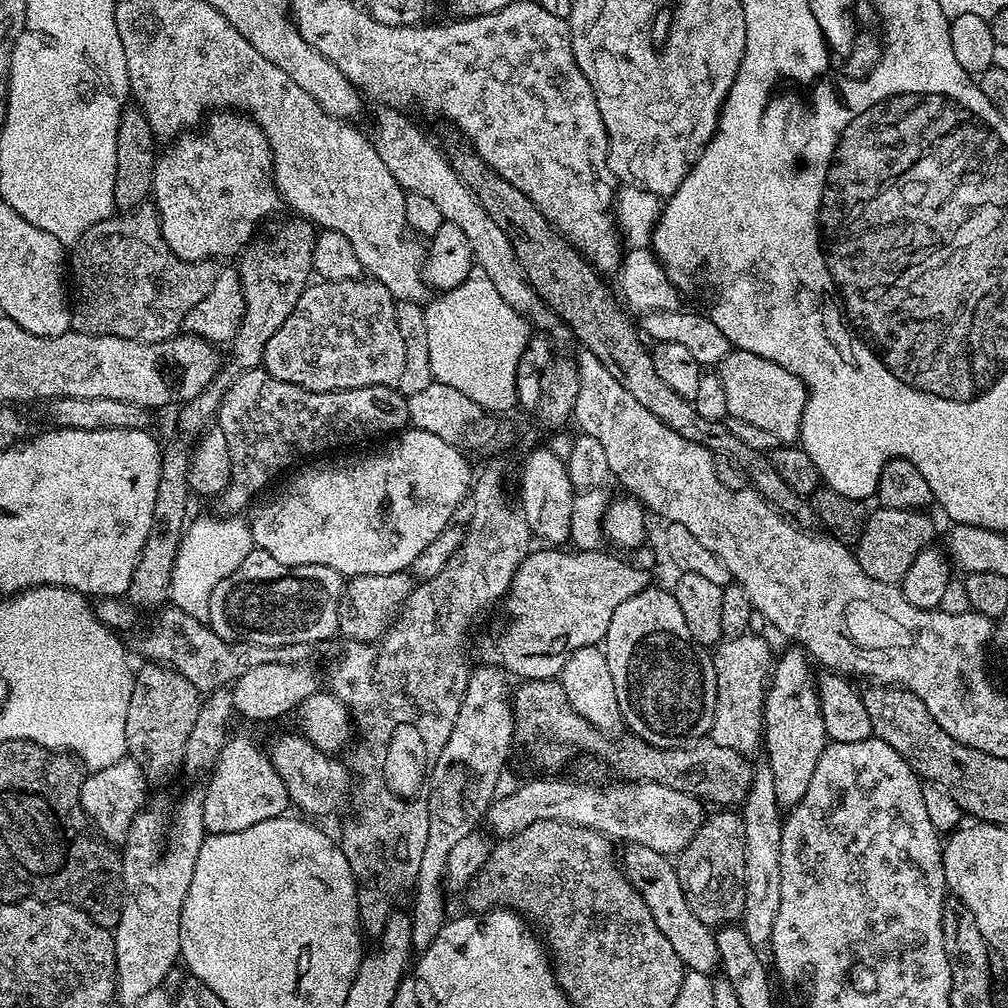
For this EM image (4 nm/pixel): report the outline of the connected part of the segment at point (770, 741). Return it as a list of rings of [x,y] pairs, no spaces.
[[[790,646],[773,665],[764,700],[764,750],[772,768],[774,792],[781,807],[790,808],[805,796],[814,776],[814,769],[828,743],[822,720],[820,699],[815,677],[810,672],[811,661],[798,646]]]

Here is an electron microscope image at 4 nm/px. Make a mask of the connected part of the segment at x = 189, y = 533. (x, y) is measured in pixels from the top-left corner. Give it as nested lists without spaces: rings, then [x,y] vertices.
[[[212,514],[200,516],[185,527],[177,557],[174,558],[173,572],[170,574],[170,604],[185,611],[192,618],[207,621],[210,610],[210,594],[222,578],[230,578],[240,565],[239,557],[232,558],[232,525],[228,520],[216,518]]]

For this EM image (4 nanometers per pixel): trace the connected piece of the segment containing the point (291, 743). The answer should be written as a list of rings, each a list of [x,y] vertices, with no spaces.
[[[302,734],[295,735],[276,736],[272,740],[272,745],[267,745],[266,748],[274,770],[278,770],[286,786],[289,801],[295,807],[297,804],[305,817],[315,813],[340,812],[342,805],[350,796],[349,769],[345,765],[344,769],[329,753],[315,748]]]

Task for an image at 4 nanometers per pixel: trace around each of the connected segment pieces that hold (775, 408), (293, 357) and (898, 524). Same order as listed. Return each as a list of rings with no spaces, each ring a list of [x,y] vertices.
[[[732,350],[720,361],[718,374],[726,388],[726,406],[731,419],[750,422],[750,426],[762,426],[762,430],[778,434],[782,442],[799,441],[808,390],[798,377],[790,374],[790,370],[758,354]]]
[[[371,278],[313,283],[266,342],[262,367],[274,378],[312,392],[399,385],[406,346],[398,330],[397,303],[382,282]]]
[[[883,506],[877,509],[877,512],[869,511],[862,538],[854,545],[856,561],[866,574],[870,574],[870,578],[899,585],[906,570],[910,570],[910,566],[913,565],[914,558],[918,558],[920,550],[933,543],[932,520],[927,516],[929,513],[924,510]]]

